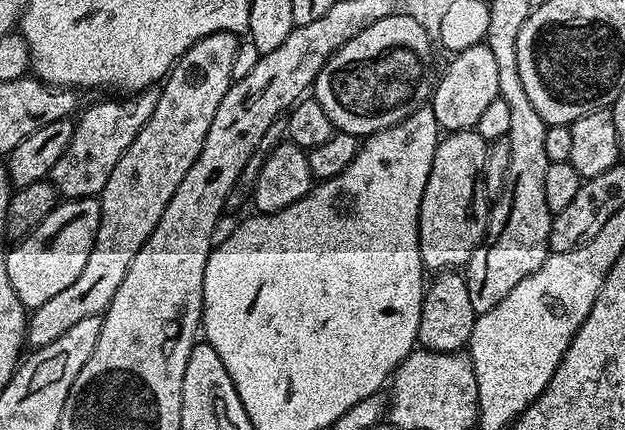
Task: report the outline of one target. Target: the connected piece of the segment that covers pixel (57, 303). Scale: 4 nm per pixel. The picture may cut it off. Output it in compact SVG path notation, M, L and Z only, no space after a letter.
M213 32L197 40L175 61L175 67L159 90L153 116L149 116L145 128L137 132L133 144L125 148L125 156L117 160L117 168L113 168L102 194L98 195L101 216L93 252L89 252L89 260L85 260L85 269L69 288L30 311L28 347L53 344L57 336L69 332L69 328L85 320L85 316L106 314L117 288L121 288L121 280L125 280L125 272L129 272L129 264L133 264L133 256L141 252L141 244L145 244L153 228L157 228L165 204L173 200L177 184L181 184L185 172L193 168L193 160L197 160L205 136L209 136L213 115L231 87L233 60L237 57L240 41L240 35Z

